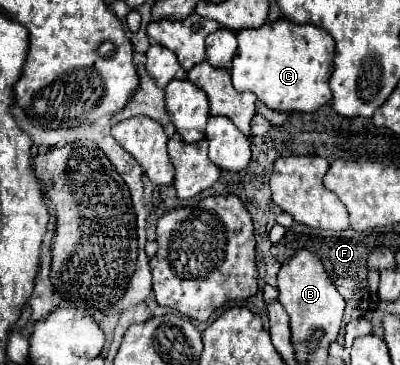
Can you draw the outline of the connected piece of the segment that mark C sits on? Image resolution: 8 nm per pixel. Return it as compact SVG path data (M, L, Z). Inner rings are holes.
M280 19L264 23L258 29L240 31L236 33L236 39L238 49L230 67L236 91L250 91L266 107L284 113L310 113L330 103L332 93L328 79L332 75L332 55L336 43L326 31L314 25L298 25L288 19Z

